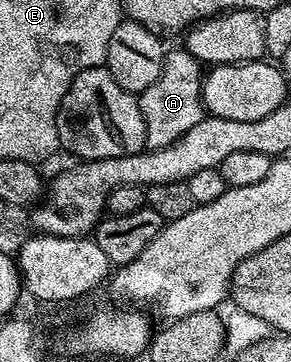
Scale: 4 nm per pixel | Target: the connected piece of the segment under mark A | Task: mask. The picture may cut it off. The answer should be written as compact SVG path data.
M170 49L163 60L163 72L159 72L159 80L151 84L139 95L141 115L145 121L145 144L148 149L158 150L183 136L187 128L195 128L199 120L206 117L205 105L201 102L201 83L203 66L188 50Z

